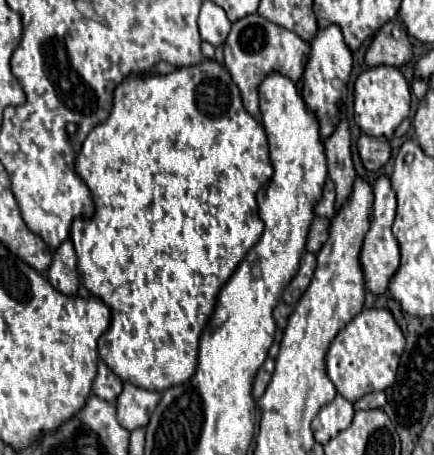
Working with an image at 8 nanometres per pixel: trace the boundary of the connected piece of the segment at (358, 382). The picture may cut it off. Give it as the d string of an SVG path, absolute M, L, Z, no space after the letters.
M365 308L331 342L325 358L327 374L343 398L347 398L349 402L357 402L361 396L375 390L385 390L395 382L403 348L405 338L393 314L389 310Z

